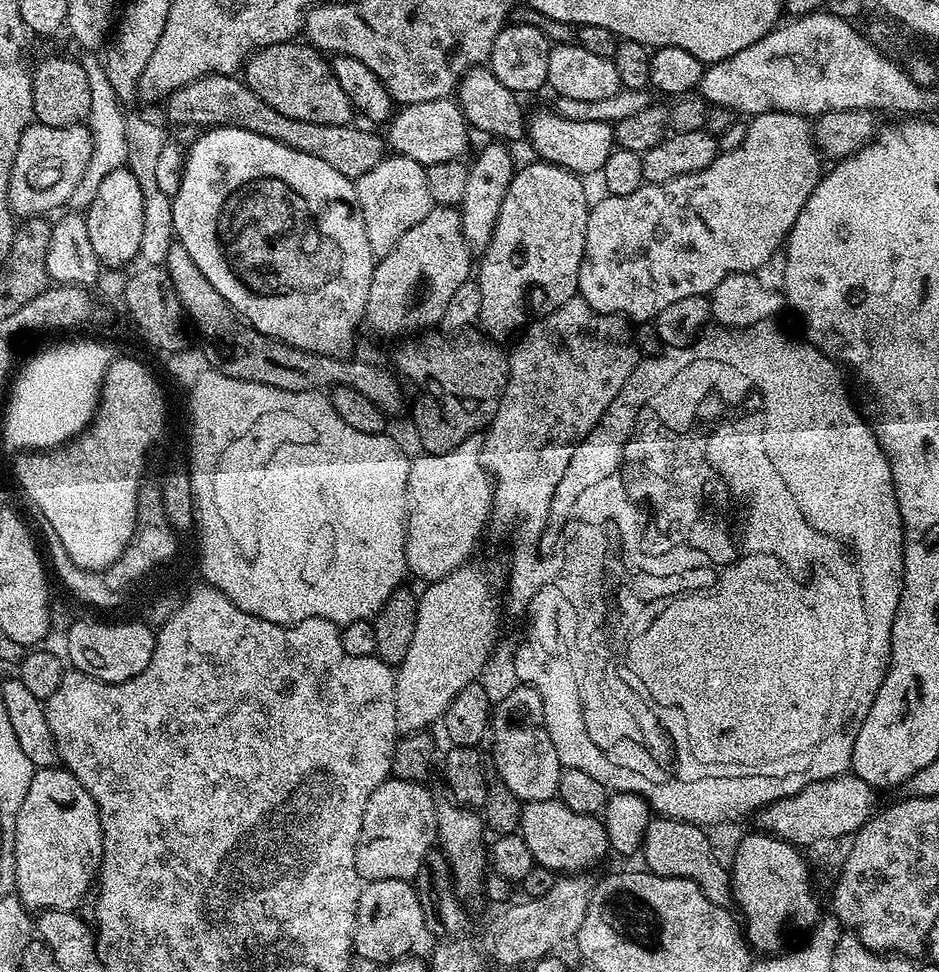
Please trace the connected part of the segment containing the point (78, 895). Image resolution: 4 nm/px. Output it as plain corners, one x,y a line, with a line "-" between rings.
63,766
53,768
37,768
34,778
30,782
30,791
26,793
26,799
22,802
22,810
18,810
18,826
14,830
14,870
16,871
16,895
20,897
30,910
66,910
67,912
75,912
80,905
85,903
88,887
93,887
94,877
99,873
100,864
104,860
104,839
102,838
102,826
100,825
100,815
98,814
98,806
94,802
94,798
90,798
90,794
86,794
86,786
82,786
82,782
78,782
78,778
74,778
74,774
69,772

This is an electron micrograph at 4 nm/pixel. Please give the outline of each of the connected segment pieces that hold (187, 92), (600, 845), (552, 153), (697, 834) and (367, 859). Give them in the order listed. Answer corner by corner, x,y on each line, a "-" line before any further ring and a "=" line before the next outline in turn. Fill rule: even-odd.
213,74
203,76
167,97
168,116
176,124
197,124
197,129
241,128
250,130
250,134
262,134
262,138
274,138
274,142
282,142
294,150
302,150
302,154
310,154
310,158
319,158
334,166
338,174
355,178
366,174
366,170
374,170
378,162
386,155
386,140
383,135
375,136
372,132
363,132
360,128
352,128
347,124
319,124
318,122
302,122
298,118
286,118
286,114
278,114
274,106
266,106
262,98
250,86
245,84
239,75
223,76
=
559,798
524,804
520,819
520,837
530,846
533,861
557,874
580,874
592,868
604,855
609,855
607,830
603,819
574,814
=
554,110
536,112
527,121
526,140
532,143
541,161
557,164
566,170
588,178
591,172
599,173
604,167
606,158
610,158
614,141
612,125
602,122
574,122
570,118
562,118
=
664,816
652,818
646,826
642,857
644,856
643,867
656,876
669,876
670,878
686,878
693,880
718,906
728,908
733,903
732,898
732,877
729,869
712,853
712,844
703,827
698,824
687,824
681,820
668,820
=
389,778
382,781
378,790
374,790
374,794
370,794
366,802
366,810
362,814
362,830
358,834
354,854
354,862
361,881
385,880
386,878
415,881
418,870
424,864
426,854
433,851
438,840
436,834
437,801
432,800
431,794
424,787
423,783

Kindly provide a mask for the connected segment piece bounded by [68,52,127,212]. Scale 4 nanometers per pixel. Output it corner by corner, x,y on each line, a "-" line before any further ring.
88,52
81,57
81,64
86,71
90,85
90,114
86,121
86,126
91,130
92,146
91,158
86,171
82,174
82,179
78,182
78,187
73,191
69,200
69,207
75,211
82,212
91,206
94,198
98,196
98,189
102,186
102,181
107,174
123,167
127,160
127,140
126,140
126,114
122,103
117,98
117,94
108,80
105,65
101,59
95,57
95,53

